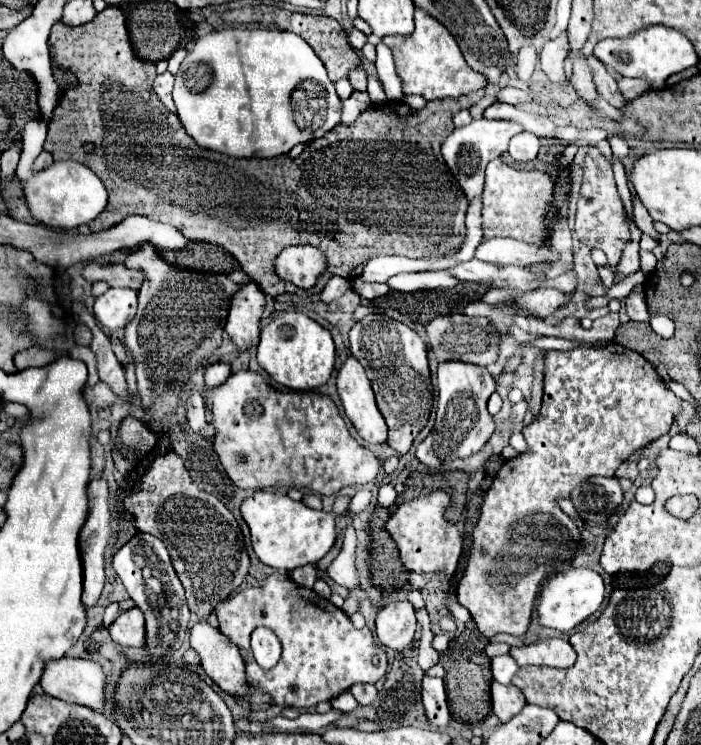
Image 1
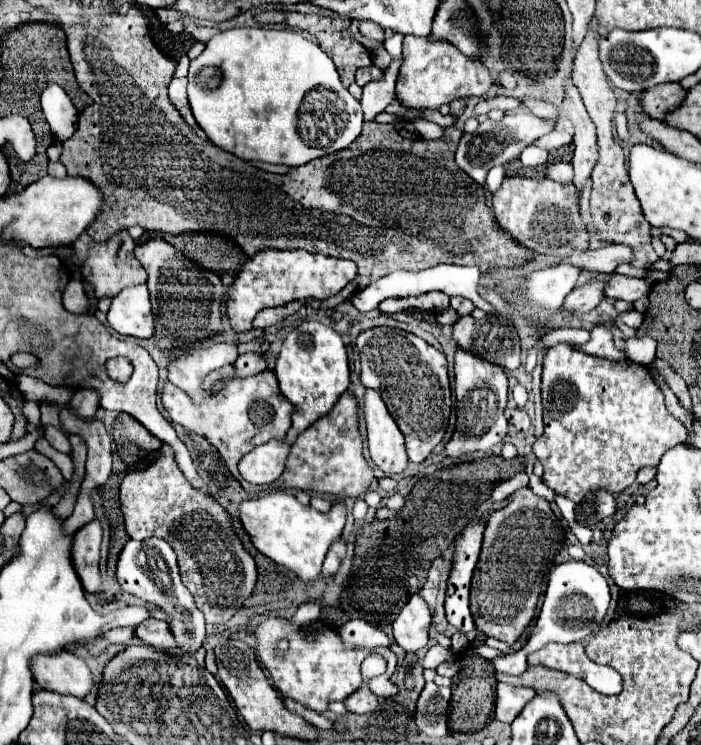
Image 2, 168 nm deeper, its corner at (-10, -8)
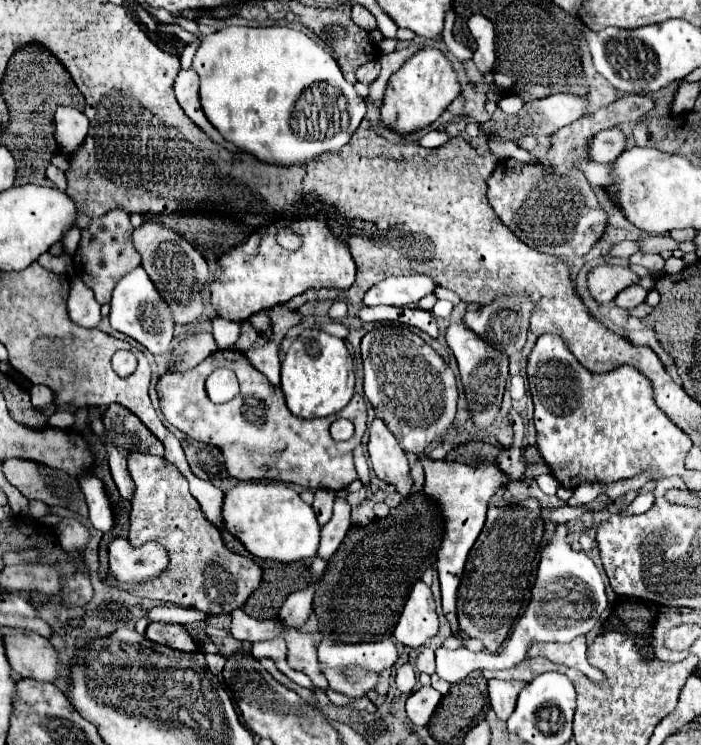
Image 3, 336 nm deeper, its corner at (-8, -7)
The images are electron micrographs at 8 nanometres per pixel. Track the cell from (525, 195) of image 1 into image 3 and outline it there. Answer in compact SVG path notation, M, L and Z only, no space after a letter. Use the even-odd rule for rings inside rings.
M627 95L615 103L595 111L589 117L583 117L563 129L559 129L551 139L549 157L539 163L519 163L515 159L501 161L493 175L487 179L487 199L495 215L529 247L549 253L563 259L577 259L589 253L589 249L601 239L607 227L607 215L599 209L597 197L587 183L585 175L573 167L573 159L587 159L585 145L587 141L609 127L619 123L637 121L649 109L653 101L641 95Z

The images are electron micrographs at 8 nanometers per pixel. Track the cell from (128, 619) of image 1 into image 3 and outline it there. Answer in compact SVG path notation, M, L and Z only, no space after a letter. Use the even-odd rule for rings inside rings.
M149 623L145 637L153 643L177 649L177 651L195 651L197 643L189 637L185 627L169 625L169 623Z

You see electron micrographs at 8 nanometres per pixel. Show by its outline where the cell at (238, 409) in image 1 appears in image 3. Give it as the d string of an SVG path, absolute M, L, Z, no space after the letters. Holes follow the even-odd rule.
M231 349L215 351L185 375L165 373L157 383L157 393L165 419L189 437L219 447L229 475L237 481L281 481L307 489L339 491L357 479L353 449L361 443L367 425L365 403L357 393L347 407L335 415L313 421L297 419L287 409L283 391L275 387L263 373L253 369L241 351ZM219 367L227 367L237 375L241 391L229 403L215 405L205 395L205 377ZM339 417L345 417L355 425L355 435L341 443L333 441L329 435L329 425Z

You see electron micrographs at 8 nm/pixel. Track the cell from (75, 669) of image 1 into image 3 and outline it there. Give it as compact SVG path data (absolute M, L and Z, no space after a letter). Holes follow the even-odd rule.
M5 629L5 649L9 663L19 677L55 681L61 677L57 649L41 635L23 629Z

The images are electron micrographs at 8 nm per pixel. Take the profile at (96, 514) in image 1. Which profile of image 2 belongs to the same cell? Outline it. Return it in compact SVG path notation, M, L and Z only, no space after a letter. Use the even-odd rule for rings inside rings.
M97 520L85 524L73 534L71 544L71 562L73 568L87 592L99 592L101 576L99 576L99 548L101 548L101 526Z

